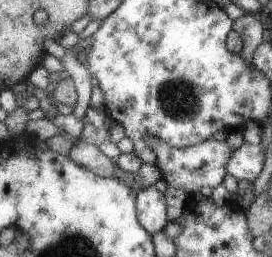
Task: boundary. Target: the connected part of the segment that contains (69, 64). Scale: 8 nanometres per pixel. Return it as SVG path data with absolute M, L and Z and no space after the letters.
M68 49L67 54L60 61L64 65L63 71L69 73L69 78L73 80L76 89L76 104L72 109L72 114L77 119L81 119L88 107L92 87L89 82L90 73L84 62L78 60L77 55L79 55L79 51Z

